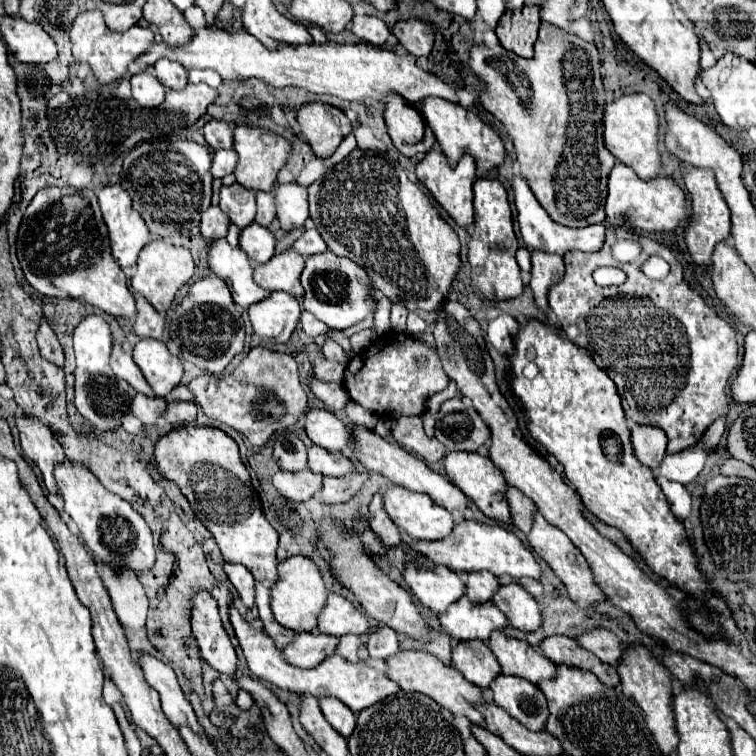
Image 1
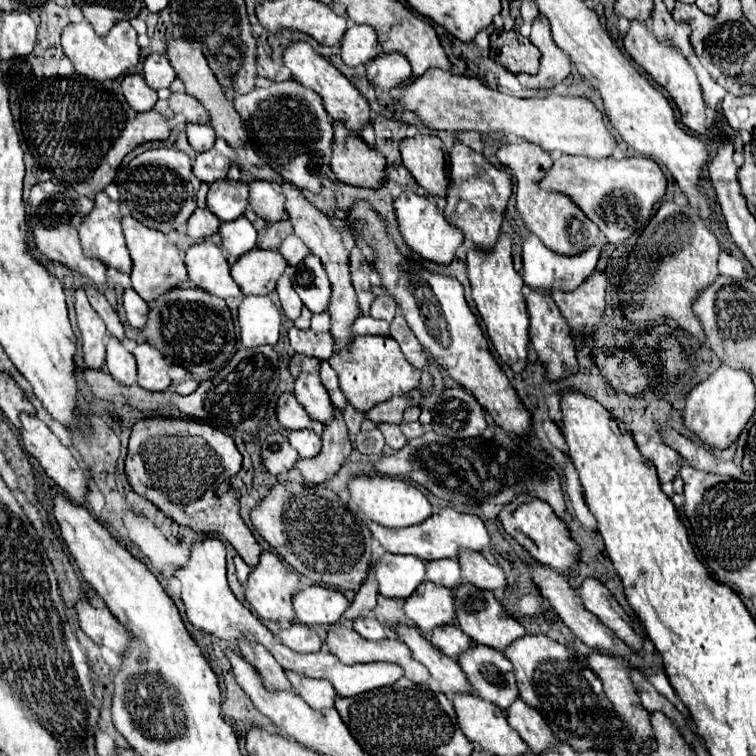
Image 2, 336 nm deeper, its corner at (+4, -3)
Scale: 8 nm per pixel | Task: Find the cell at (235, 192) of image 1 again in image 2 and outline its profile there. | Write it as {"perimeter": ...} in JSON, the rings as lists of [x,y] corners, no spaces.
{"perimeter":[[[217,180],[211,184],[207,194],[207,208],[223,222],[237,220],[243,216],[247,208],[247,182],[233,182],[233,180]]]}

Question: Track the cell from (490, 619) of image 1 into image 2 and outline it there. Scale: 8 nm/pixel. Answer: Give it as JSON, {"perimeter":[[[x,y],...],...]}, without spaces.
{"perimeter":[[[433,582],[421,584],[403,606],[421,632],[431,632],[435,626],[455,624],[455,594],[449,588],[437,588]]]}

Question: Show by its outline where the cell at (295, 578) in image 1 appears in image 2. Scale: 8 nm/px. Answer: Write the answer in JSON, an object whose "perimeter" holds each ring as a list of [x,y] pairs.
{"perimeter":[[[263,552],[259,564],[249,574],[249,580],[245,586],[245,596],[259,618],[273,620],[273,622],[293,622],[295,620],[293,594],[297,592],[297,588],[299,588],[297,574],[283,560],[279,560],[273,552]]]}

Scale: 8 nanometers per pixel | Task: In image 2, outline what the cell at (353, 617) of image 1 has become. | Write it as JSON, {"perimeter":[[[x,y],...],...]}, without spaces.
{"perimeter":[[[309,586],[299,590],[293,598],[295,614],[299,622],[307,626],[335,624],[341,620],[347,606],[349,600],[339,590],[325,586]]]}

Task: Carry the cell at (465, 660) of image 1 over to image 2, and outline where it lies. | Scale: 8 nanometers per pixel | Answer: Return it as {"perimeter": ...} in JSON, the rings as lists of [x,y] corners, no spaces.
{"perimeter":[[[457,626],[453,628],[437,628],[437,632],[431,632],[431,644],[439,648],[449,658],[459,658],[463,652],[467,652],[473,646],[473,640],[465,636]]]}

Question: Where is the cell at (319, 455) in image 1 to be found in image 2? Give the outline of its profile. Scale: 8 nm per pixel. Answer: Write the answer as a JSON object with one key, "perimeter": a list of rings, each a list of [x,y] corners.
{"perimeter":[[[313,430],[293,432],[289,436],[289,442],[299,452],[301,458],[313,458],[313,456],[317,456],[321,452],[321,438]]]}

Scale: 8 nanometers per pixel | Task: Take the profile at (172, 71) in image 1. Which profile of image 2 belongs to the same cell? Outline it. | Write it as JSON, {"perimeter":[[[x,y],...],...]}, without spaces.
{"perimeter":[[[149,54],[145,64],[143,64],[145,80],[153,90],[169,88],[171,82],[175,80],[175,72],[167,60],[165,54]]]}

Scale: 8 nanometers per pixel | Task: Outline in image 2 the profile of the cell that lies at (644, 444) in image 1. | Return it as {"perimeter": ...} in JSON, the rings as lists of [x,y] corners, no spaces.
{"perimeter":[[[649,438],[645,444],[641,444],[637,448],[649,462],[655,464],[661,482],[671,482],[677,476],[679,466],[681,466],[681,462],[679,462],[681,456],[671,446],[667,446],[661,440]]]}

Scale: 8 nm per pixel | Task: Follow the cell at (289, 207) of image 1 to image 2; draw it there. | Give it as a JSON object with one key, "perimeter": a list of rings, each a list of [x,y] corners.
{"perimeter":[[[253,180],[249,184],[249,204],[253,206],[255,214],[261,216],[267,224],[275,224],[287,218],[285,196],[281,192],[281,186],[273,182]]]}

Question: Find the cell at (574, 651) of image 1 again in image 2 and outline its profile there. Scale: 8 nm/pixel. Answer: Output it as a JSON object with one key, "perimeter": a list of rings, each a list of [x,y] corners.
{"perimeter":[[[601,652],[585,656],[585,662],[601,678],[607,698],[613,702],[613,708],[621,716],[621,720],[629,724],[633,740],[641,744],[643,740],[653,738],[649,712],[637,700],[637,692],[631,682],[631,668],[627,664],[621,664],[621,660],[617,660],[615,656]]]}

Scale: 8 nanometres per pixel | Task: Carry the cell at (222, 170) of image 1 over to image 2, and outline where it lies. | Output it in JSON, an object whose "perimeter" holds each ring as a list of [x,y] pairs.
{"perimeter":[[[213,148],[197,154],[197,158],[193,160],[193,174],[203,182],[213,184],[215,180],[221,180],[227,176],[229,166],[231,166],[231,160]]]}

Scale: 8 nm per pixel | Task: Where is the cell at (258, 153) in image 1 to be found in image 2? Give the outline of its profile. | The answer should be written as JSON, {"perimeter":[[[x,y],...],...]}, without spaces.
{"perimeter":[[[169,36],[167,38],[167,56],[169,56],[169,62],[171,62],[175,74],[185,84],[187,94],[195,96],[205,106],[205,110],[209,112],[211,126],[215,128],[217,136],[223,138],[233,148],[243,148],[247,144],[247,132],[243,130],[243,120],[237,114],[237,110],[233,108],[233,104],[225,98],[225,92],[223,92],[221,84],[217,82],[215,74],[211,72],[207,60],[203,56],[203,52],[193,42],[189,42],[185,36]]]}

